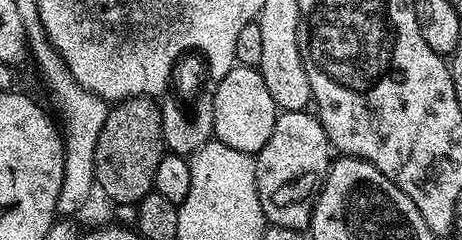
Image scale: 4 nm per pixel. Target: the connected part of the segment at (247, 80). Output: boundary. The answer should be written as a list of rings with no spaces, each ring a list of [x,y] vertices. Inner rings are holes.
[[[237,65],[215,87],[216,91],[211,92],[214,109],[213,136],[220,143],[230,145],[230,149],[242,149],[242,153],[255,156],[262,145],[270,141],[270,133],[274,133],[278,114],[274,97],[270,97],[270,89],[266,89],[266,81],[257,68]]]

